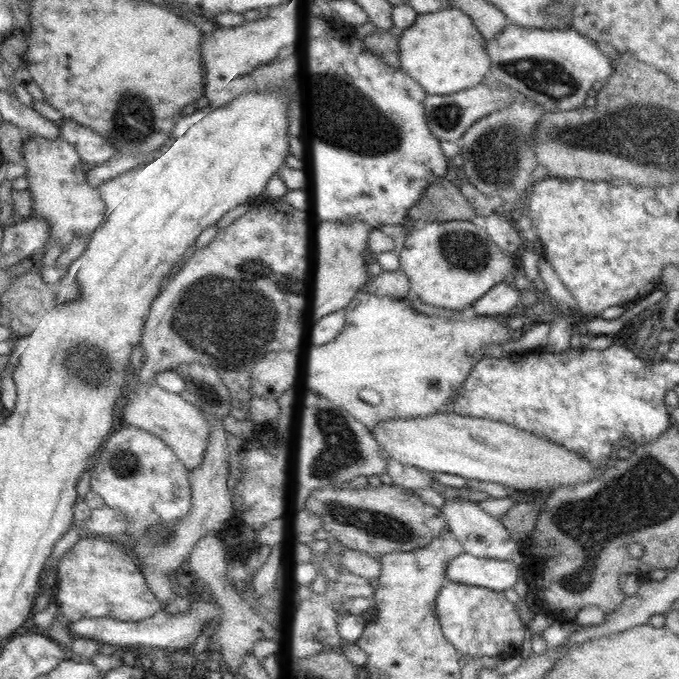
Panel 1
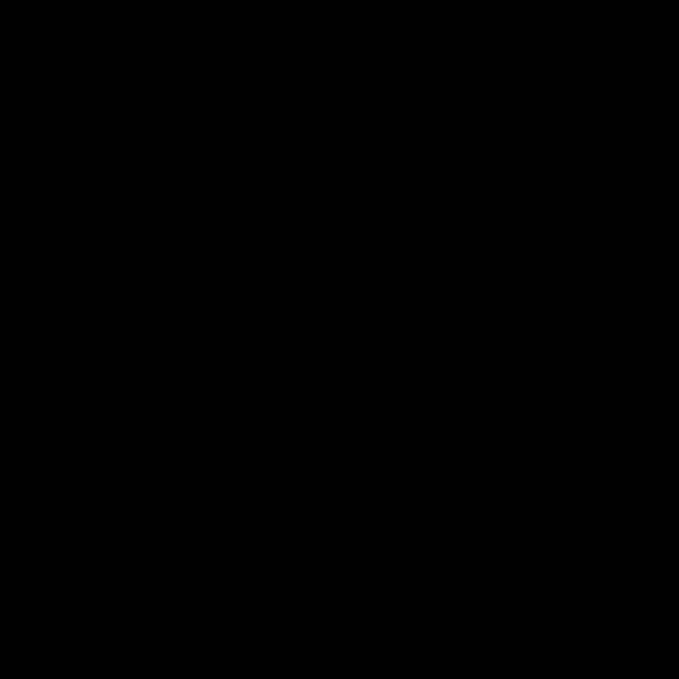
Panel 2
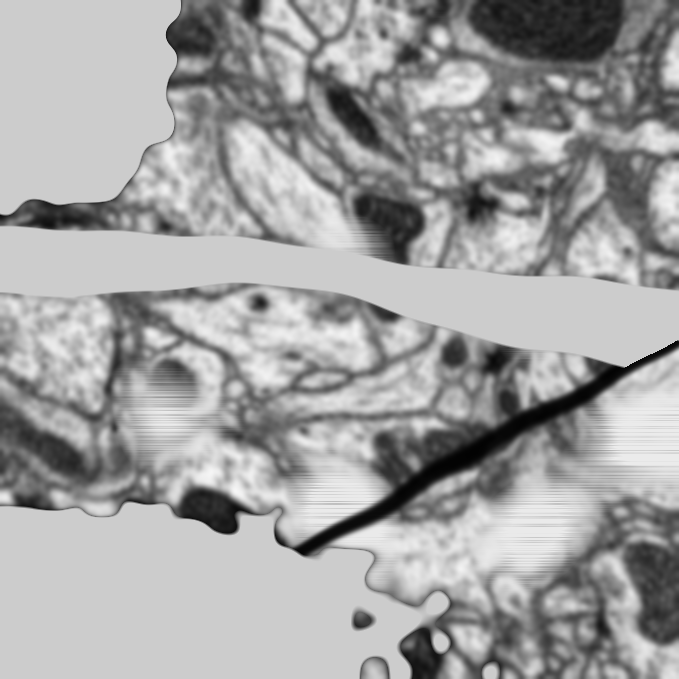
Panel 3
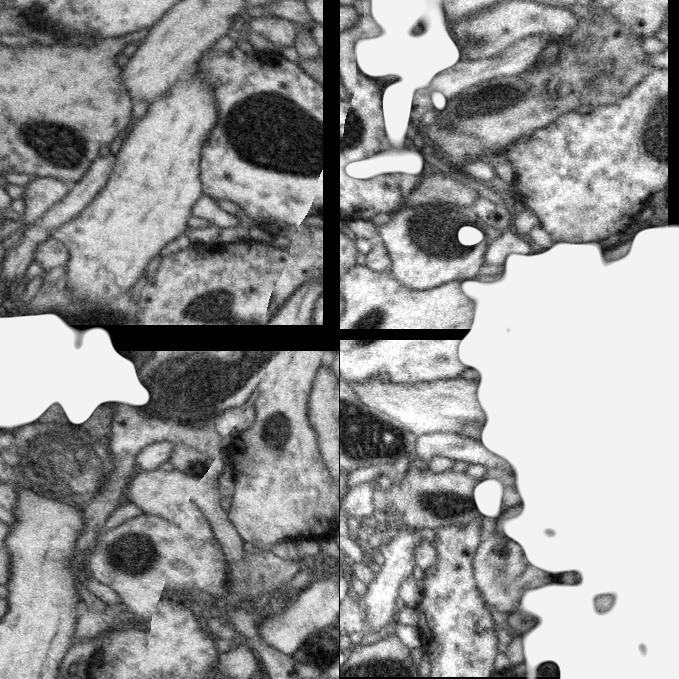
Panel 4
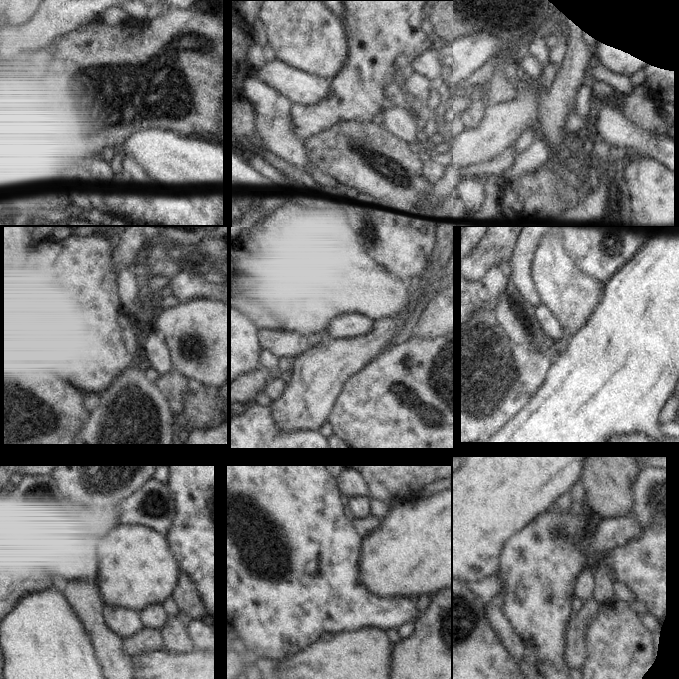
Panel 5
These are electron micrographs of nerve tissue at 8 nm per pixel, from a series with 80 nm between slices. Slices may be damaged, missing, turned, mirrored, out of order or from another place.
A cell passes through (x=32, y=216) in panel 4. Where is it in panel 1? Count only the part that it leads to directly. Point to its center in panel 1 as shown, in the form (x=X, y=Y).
(x=92, y=148)

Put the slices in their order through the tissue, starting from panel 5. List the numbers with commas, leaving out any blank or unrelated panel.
5, 1, 3, 4

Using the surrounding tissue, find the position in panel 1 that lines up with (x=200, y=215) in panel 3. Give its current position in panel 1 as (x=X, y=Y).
(x=514, y=387)

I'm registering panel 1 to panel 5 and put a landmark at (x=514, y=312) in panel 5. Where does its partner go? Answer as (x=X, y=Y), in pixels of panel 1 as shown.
(x=204, y=380)

